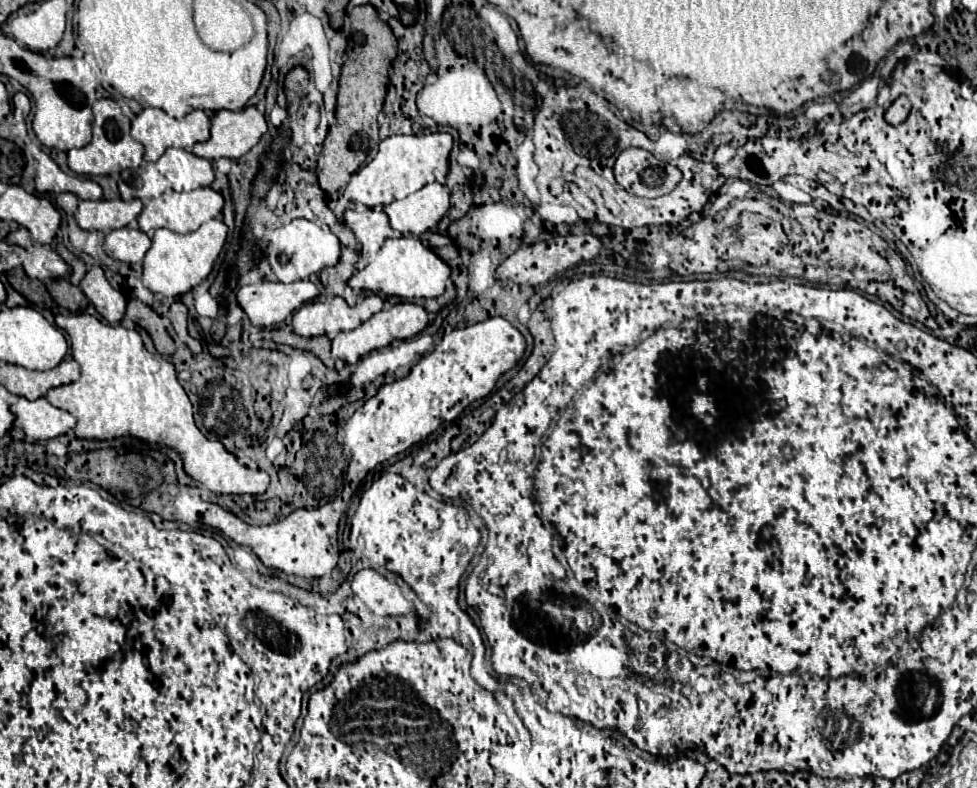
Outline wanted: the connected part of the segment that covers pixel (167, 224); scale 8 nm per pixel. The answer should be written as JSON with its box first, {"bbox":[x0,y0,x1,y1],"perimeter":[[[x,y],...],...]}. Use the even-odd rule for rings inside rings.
{"bbox":[137,186,223,234],"perimeter":[[[209,186],[191,190],[191,192],[167,190],[159,198],[149,200],[149,204],[139,214],[137,222],[139,222],[139,228],[147,234],[151,234],[157,228],[167,228],[167,230],[173,230],[177,234],[189,234],[189,232],[197,230],[203,222],[207,222],[211,218],[222,221],[221,210],[223,210],[223,196],[217,190],[209,188]]]}

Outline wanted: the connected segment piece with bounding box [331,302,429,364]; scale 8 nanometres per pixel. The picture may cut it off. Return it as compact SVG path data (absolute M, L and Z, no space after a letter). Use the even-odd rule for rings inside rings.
M399 302L393 306L383 308L381 312L377 312L375 316L371 316L367 322L363 322L359 328L349 330L349 332L339 332L333 338L333 356L347 362L347 364L355 364L363 354L377 350L377 348L385 348L387 344L395 342L395 340L405 340L411 338L415 334L419 334L423 328L427 328L429 318L423 306L419 304L411 304L411 302Z

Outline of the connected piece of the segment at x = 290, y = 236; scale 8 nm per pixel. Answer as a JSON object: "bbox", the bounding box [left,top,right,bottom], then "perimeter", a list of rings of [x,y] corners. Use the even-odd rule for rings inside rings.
{"bbox":[267,218,341,282],"perimeter":[[[305,218],[293,220],[287,226],[277,228],[267,246],[267,258],[269,258],[271,270],[279,282],[307,280],[311,274],[317,274],[319,270],[323,270],[327,266],[335,266],[339,256],[341,256],[339,238],[327,226],[315,224]]]}

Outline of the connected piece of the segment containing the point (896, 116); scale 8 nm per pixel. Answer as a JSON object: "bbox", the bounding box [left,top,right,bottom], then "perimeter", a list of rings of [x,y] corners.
{"bbox":[885,96,911,126],"perimeter":[[[899,96],[899,98],[891,104],[891,108],[885,112],[885,120],[887,120],[889,124],[897,126],[897,124],[901,124],[901,122],[907,120],[909,110],[911,110],[909,98],[907,98],[907,96]]]}

